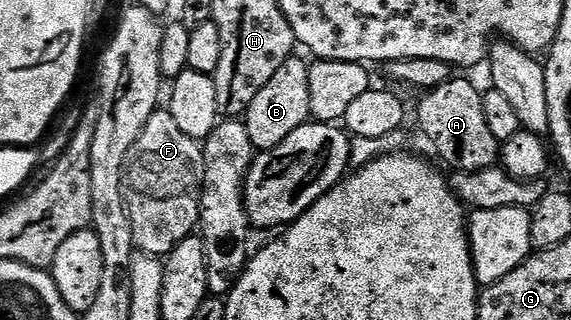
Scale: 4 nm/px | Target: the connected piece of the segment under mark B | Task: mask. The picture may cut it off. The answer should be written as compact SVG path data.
M300 56L288 58L283 64L283 68L279 68L279 72L275 72L275 76L271 76L271 80L267 80L267 84L263 84L263 92L259 92L259 96L255 96L255 100L251 100L249 110L243 116L243 121L247 128L247 136L251 136L254 151L270 150L283 144L283 140L287 140L287 136L291 136L291 132L295 132L295 128L304 126L306 122L310 121L309 67L310 63L304 62Z

